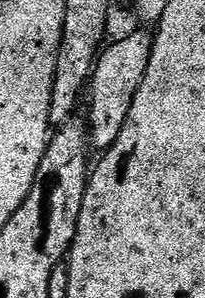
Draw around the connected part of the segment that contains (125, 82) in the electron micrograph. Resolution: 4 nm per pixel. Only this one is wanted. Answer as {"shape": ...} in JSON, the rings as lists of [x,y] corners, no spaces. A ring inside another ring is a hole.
{"shape":[[[134,31],[116,40],[111,47],[109,44],[94,64],[94,76],[88,84],[88,143],[91,148],[105,149],[113,145],[120,137],[120,129],[124,129],[124,121],[128,121],[128,113],[132,113],[132,101],[136,101],[136,93],[148,73],[148,61],[152,61],[154,52],[154,36],[146,31]]]}

